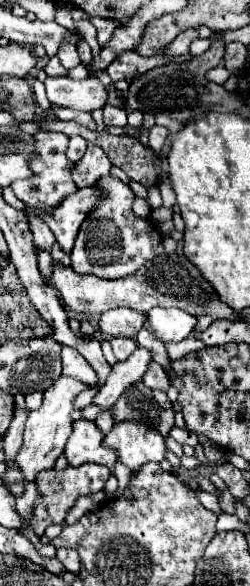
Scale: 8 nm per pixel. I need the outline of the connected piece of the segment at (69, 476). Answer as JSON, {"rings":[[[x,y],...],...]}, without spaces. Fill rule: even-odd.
{"rings":[[[85,463],[79,467],[67,467],[63,471],[49,471],[49,477],[45,479],[45,473],[41,471],[37,475],[37,491],[39,491],[39,499],[33,503],[33,513],[31,513],[31,525],[35,529],[35,533],[41,537],[45,533],[45,529],[53,523],[63,523],[69,509],[75,505],[75,501],[83,495],[93,495],[105,489],[105,483],[109,479],[111,471],[105,469],[103,465],[93,465],[93,463]]]}

